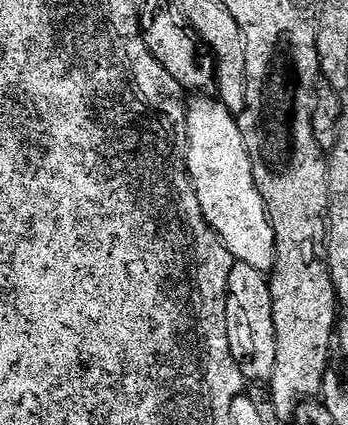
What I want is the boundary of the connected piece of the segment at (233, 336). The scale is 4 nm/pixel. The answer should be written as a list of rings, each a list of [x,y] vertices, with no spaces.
[[[234,261],[231,267],[231,279],[227,279],[227,339],[231,347],[231,355],[239,367],[239,371],[249,383],[268,383],[275,371],[275,319],[273,318],[273,300],[269,277],[255,271],[255,267],[247,267],[247,263]]]

